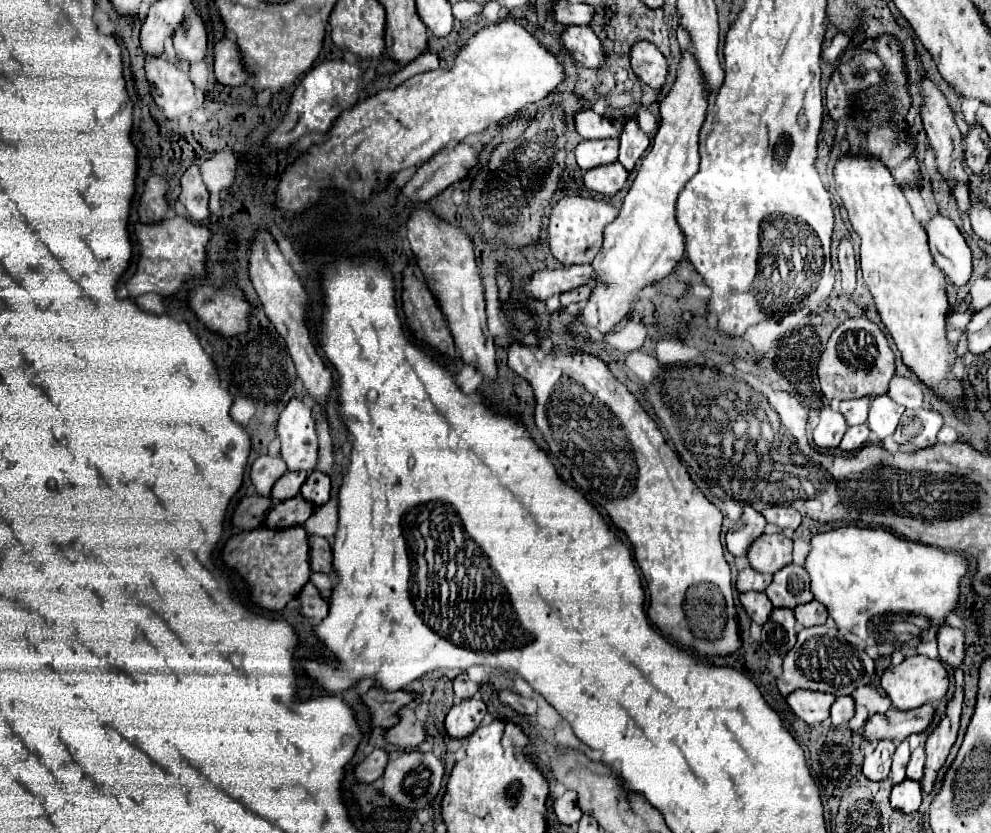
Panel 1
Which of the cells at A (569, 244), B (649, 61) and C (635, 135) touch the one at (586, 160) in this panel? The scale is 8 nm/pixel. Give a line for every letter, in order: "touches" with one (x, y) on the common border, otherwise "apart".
A: apart
B: apart
C: touches (618, 149)

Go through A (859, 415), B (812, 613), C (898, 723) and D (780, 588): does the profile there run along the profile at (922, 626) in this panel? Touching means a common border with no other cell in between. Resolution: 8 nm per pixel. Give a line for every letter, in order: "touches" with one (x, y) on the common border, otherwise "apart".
A: apart
B: touches (823, 605)
C: apart
D: touches (810, 581)

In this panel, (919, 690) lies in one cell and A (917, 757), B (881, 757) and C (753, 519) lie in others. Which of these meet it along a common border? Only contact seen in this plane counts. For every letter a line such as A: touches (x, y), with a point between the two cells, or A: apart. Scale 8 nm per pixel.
A: apart
B: apart
C: apart

